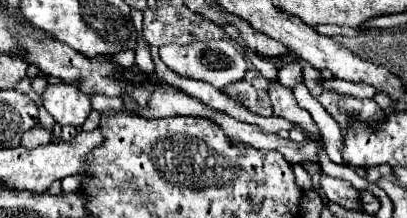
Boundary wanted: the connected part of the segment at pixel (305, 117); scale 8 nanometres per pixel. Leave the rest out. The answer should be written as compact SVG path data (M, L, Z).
M269 80L269 90L267 92L269 92L271 104L273 104L275 116L281 116L281 118L285 118L293 124L299 124L313 138L321 138L319 128L315 128L315 120L311 120L311 114L307 110L303 110L295 104L293 92L289 88L285 88L279 80Z

